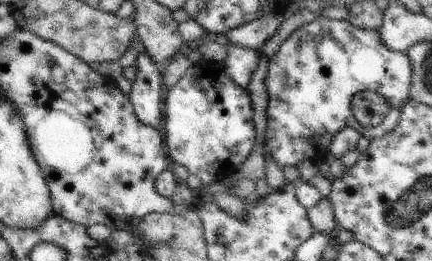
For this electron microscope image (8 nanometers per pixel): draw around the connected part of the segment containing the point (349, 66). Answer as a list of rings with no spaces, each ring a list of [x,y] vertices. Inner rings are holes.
[[[319,16],[312,23],[298,27],[290,38],[280,45],[278,53],[270,57],[265,82],[268,104],[264,151],[282,170],[296,168],[302,161],[312,161],[320,166],[325,163],[335,136],[346,127],[352,127],[370,142],[384,137],[398,125],[402,103],[409,99],[413,73],[412,61],[406,52],[388,49],[382,43],[379,31],[355,27],[346,19],[326,19]],[[361,91],[379,93],[392,104],[384,121],[376,127],[362,127],[352,114],[352,98]]]

